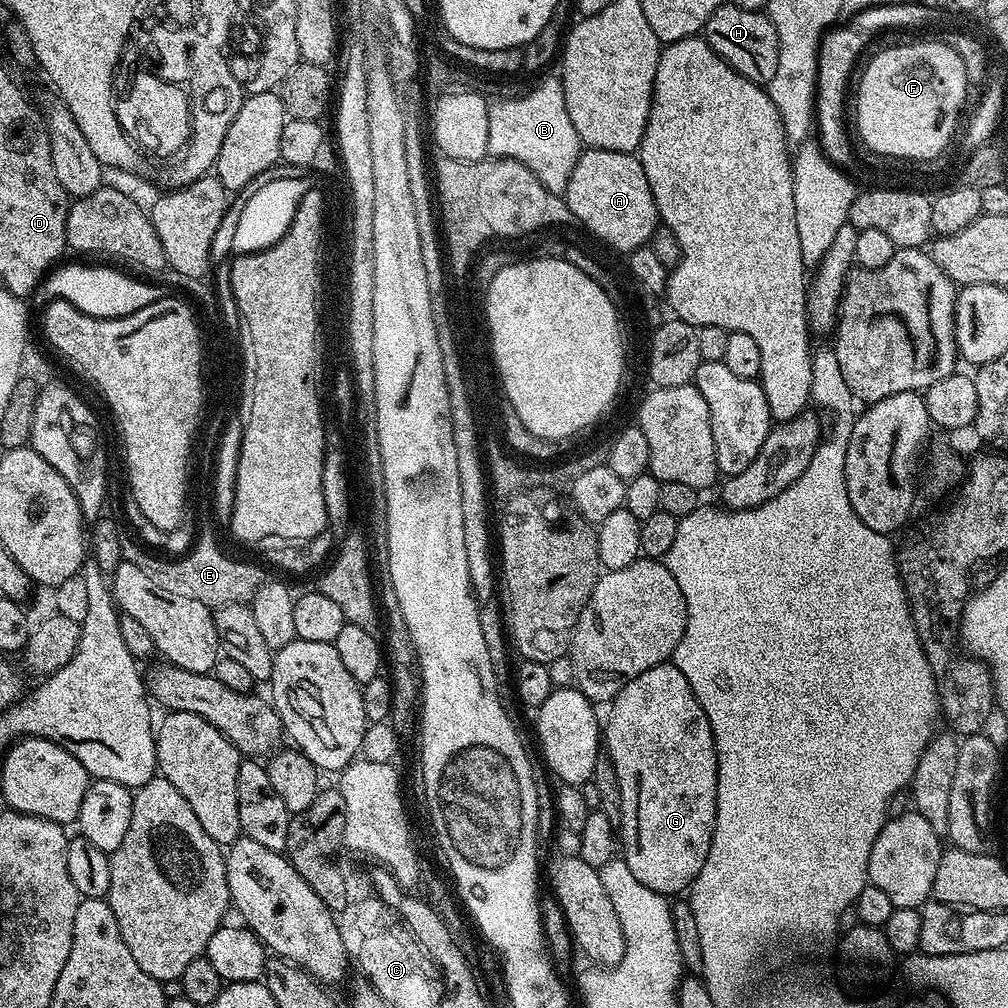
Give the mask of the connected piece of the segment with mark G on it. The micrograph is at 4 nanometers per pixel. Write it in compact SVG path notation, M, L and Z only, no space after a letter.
M670 662L626 682L609 708L602 744L618 774L619 855L642 886L669 898L679 897L698 878L714 834L718 786L710 722L682 670Z

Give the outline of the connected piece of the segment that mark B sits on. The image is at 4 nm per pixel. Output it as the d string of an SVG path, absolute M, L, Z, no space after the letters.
M559 79L544 80L528 93L500 98L488 109L490 138L488 151L493 157L516 160L528 168L546 186L546 190L563 193L570 174L578 162L582 145L570 114L566 114L564 87Z

